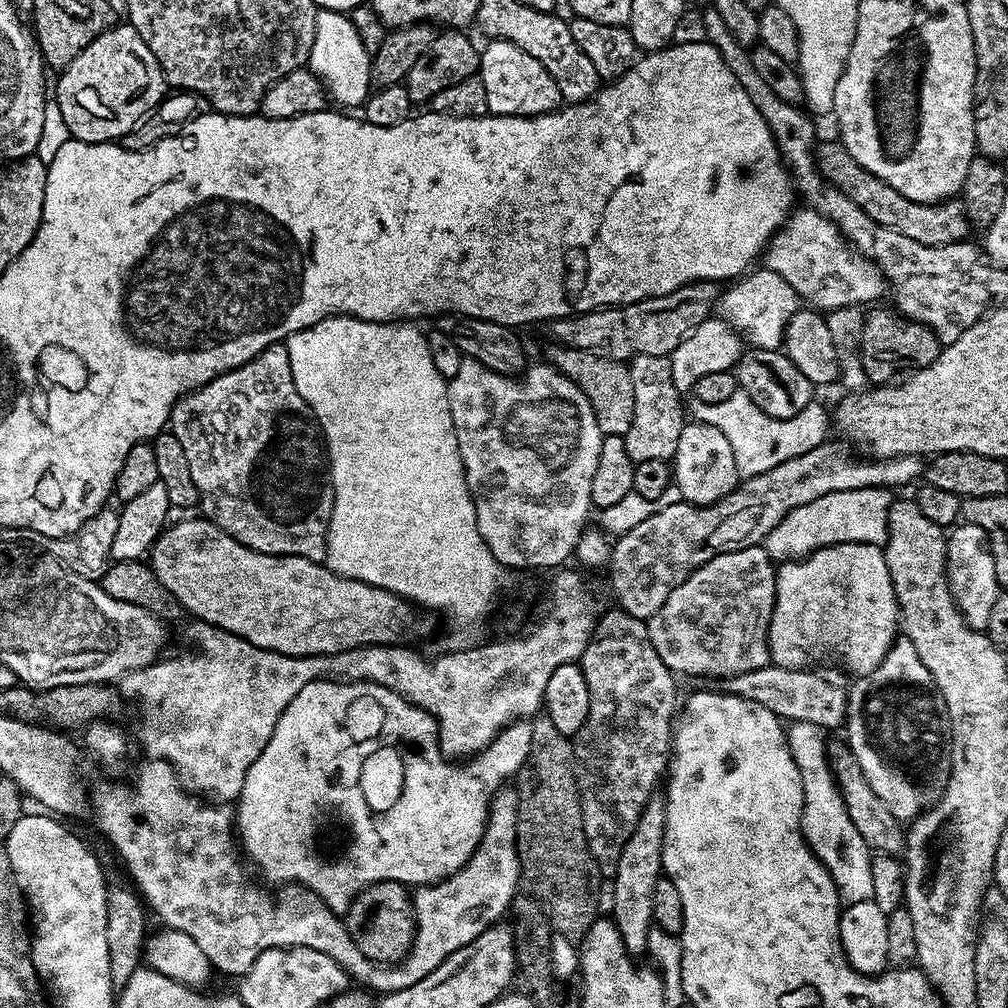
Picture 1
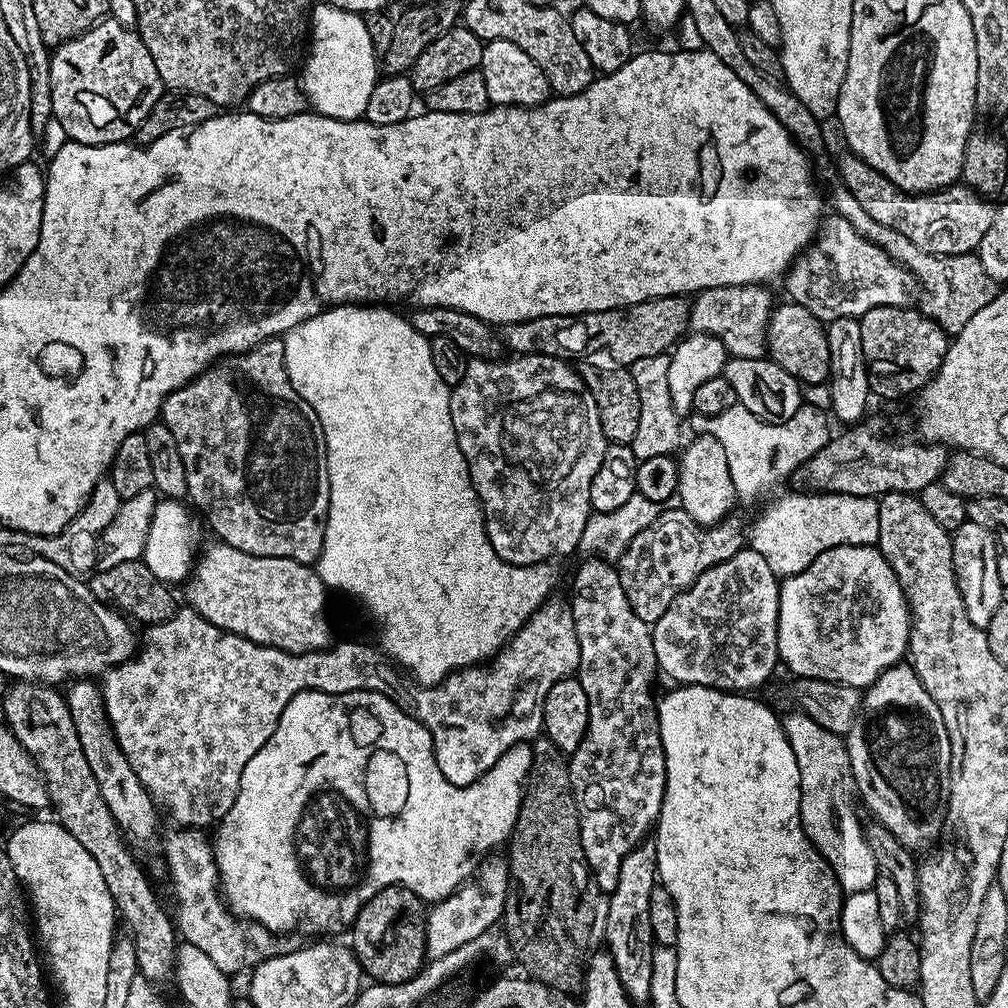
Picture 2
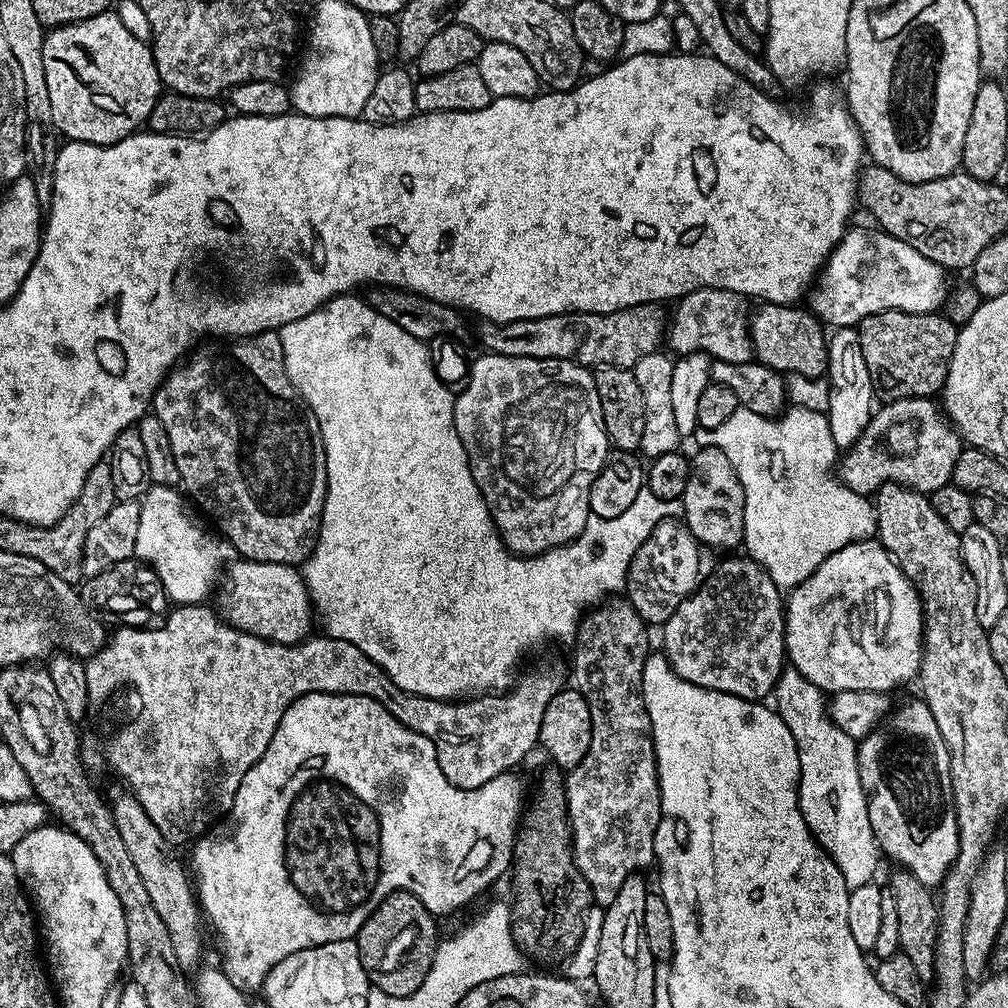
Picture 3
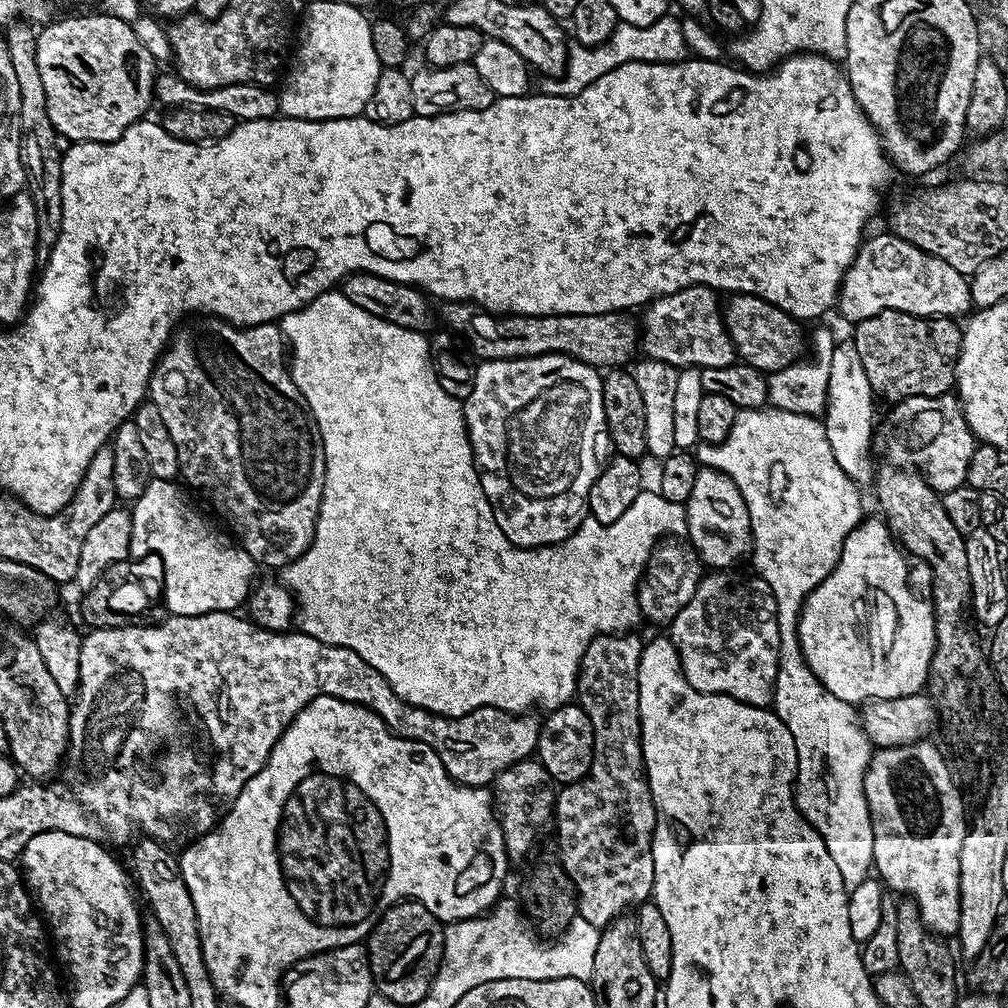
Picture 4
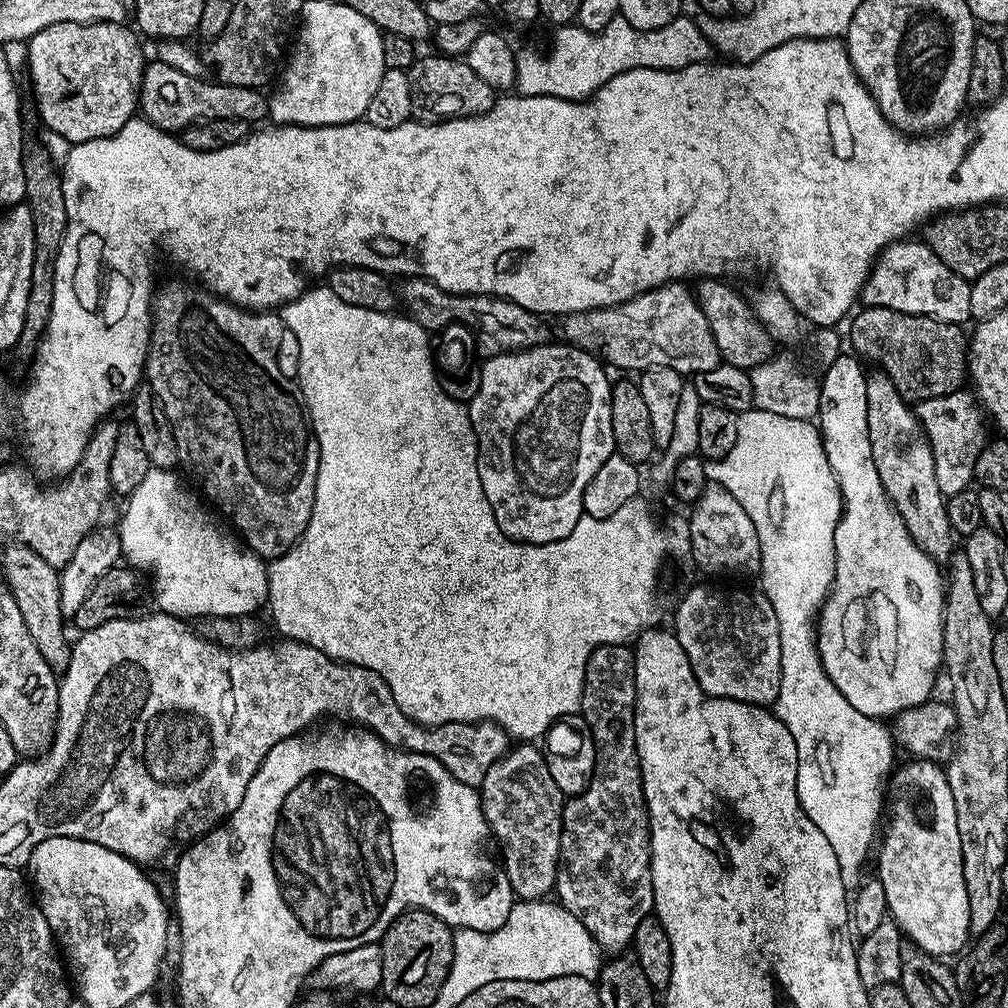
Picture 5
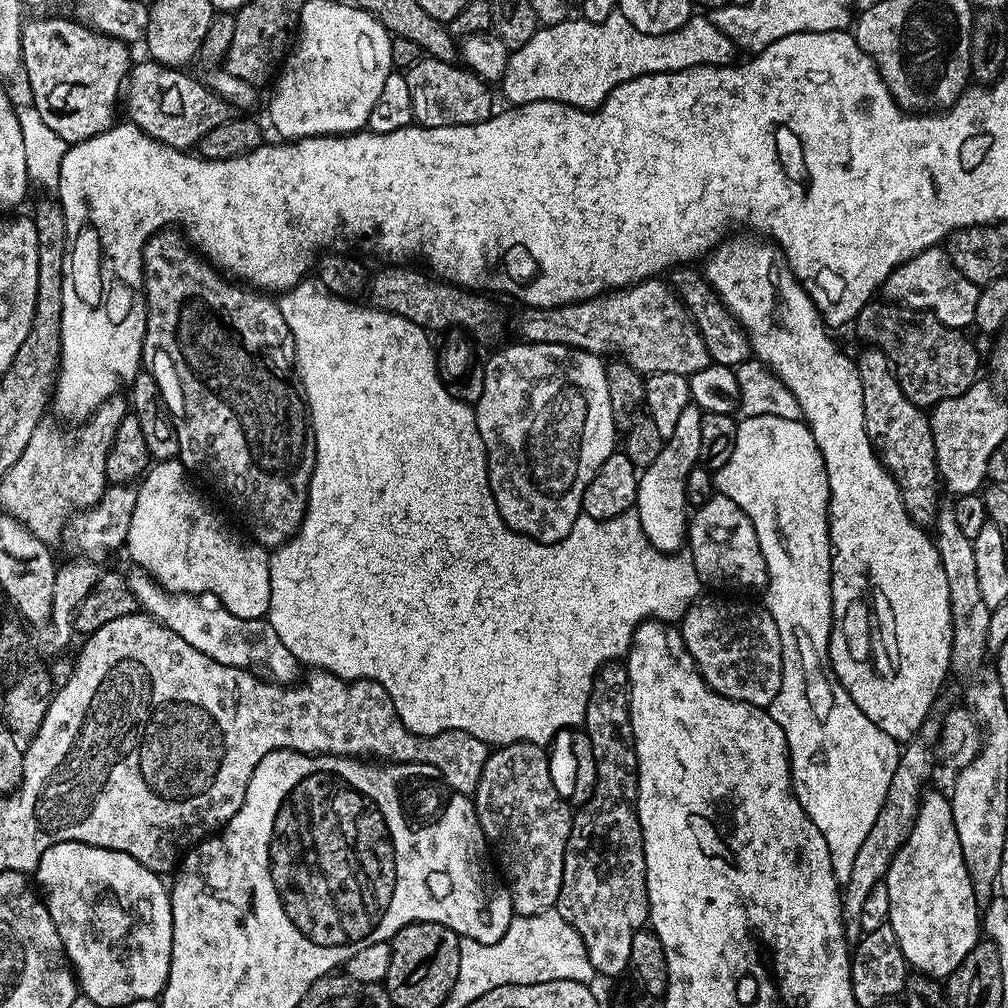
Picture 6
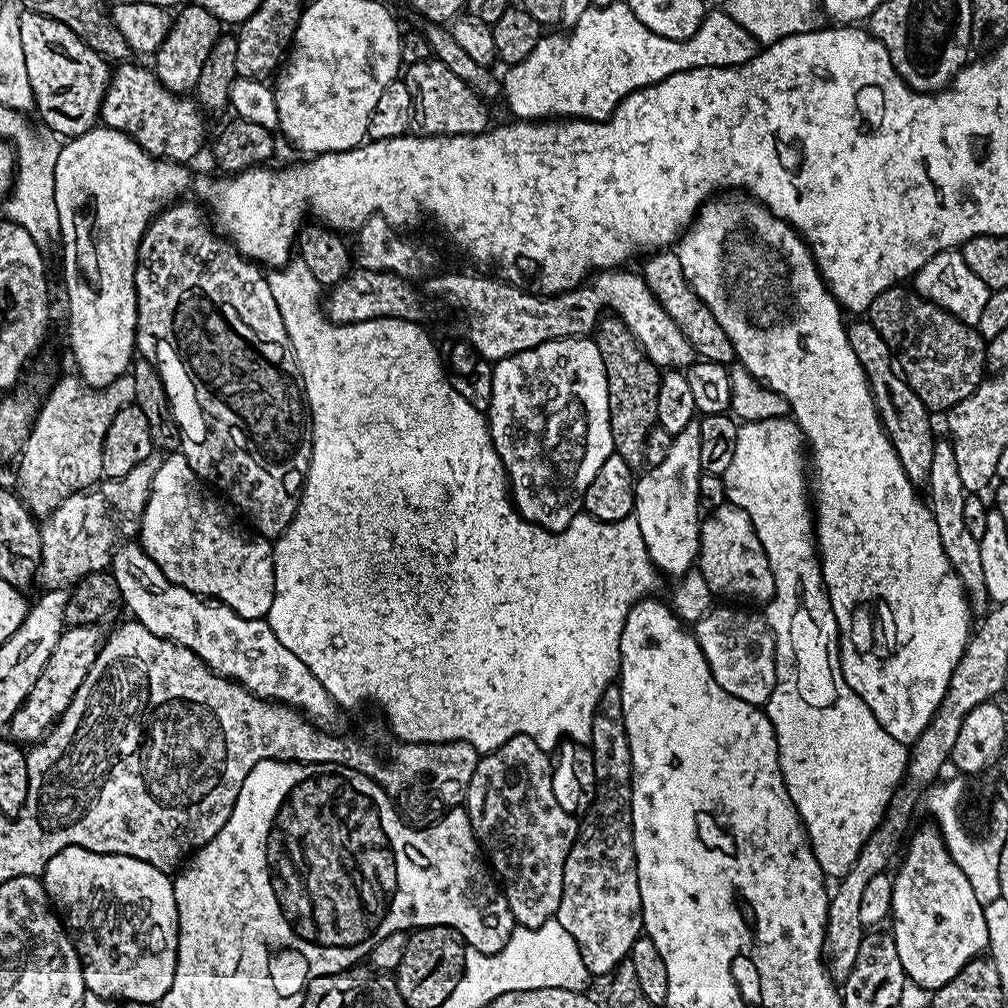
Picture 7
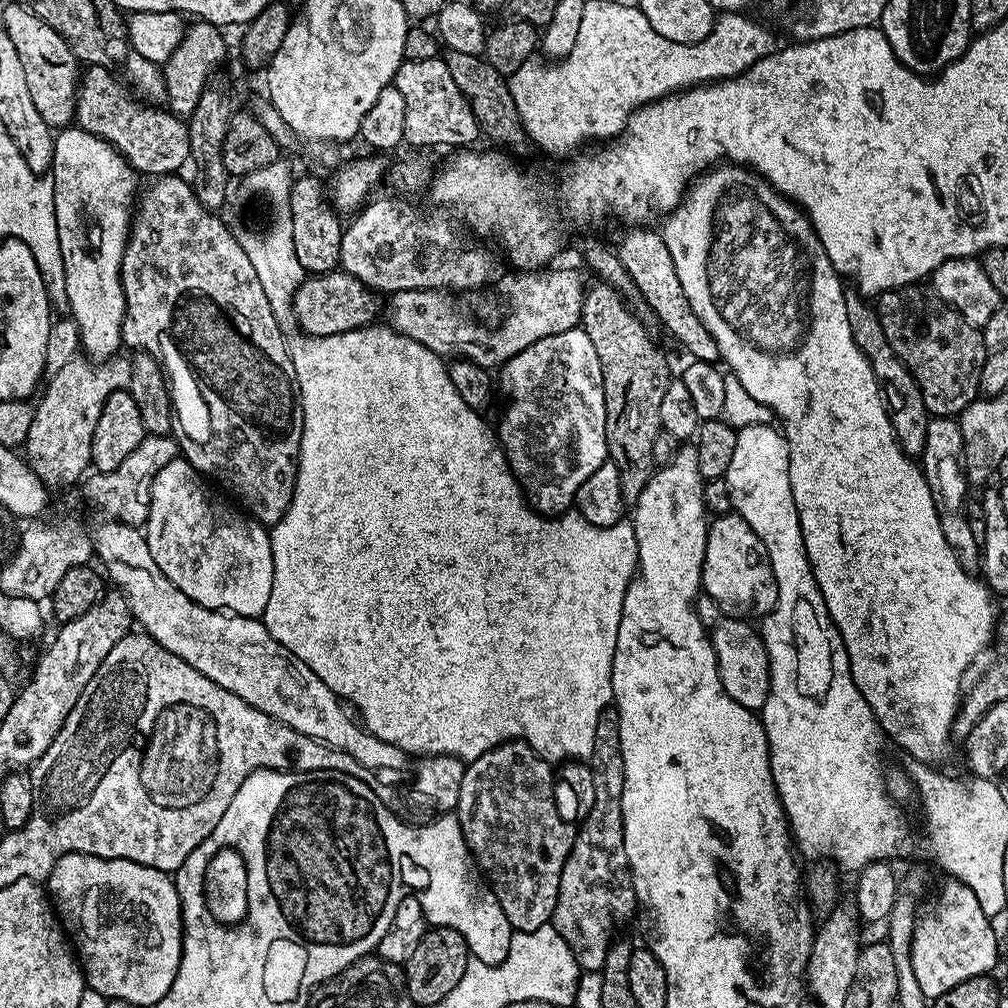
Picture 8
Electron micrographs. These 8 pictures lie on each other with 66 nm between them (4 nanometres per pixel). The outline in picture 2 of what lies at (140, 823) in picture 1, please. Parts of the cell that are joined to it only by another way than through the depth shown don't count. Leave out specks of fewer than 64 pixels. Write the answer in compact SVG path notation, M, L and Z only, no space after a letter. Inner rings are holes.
M198 828L172 830L164 840L164 864L168 867L168 876L172 879L172 892L176 895L174 914L177 933L187 943L198 946L202 954L207 954L218 966L218 970L229 974L247 973L249 970L282 952L292 952L301 947L302 940L296 934L277 935L261 924L236 917L225 911L224 897L220 891L220 875L216 869L216 855L212 853L213 841L204 837ZM485 859L475 876L445 900L435 901L426 912L427 955L432 960L442 958L478 938L482 933L497 927L504 915L504 903L507 900L509 874L507 863L503 859Z

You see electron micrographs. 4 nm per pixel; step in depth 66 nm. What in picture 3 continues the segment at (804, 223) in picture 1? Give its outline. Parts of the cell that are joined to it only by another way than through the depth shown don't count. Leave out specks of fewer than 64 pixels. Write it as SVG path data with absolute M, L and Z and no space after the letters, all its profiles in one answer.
M852 226L844 233L836 249L828 255L828 263L820 269L814 291L811 293L813 296L810 311L817 320L833 329L859 325L860 321L865 320L870 314L878 314L891 308L903 312L936 312L943 309L949 299L948 276L949 273L941 264L930 262L930 258L918 254L914 246L894 238L888 232L867 232L864 228Z

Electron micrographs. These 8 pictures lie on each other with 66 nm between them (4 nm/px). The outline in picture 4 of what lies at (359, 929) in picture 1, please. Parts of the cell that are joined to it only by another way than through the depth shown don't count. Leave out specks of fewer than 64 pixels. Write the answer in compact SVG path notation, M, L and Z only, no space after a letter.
M402 900L386 909L366 941L375 991L397 1006L415 1006L428 996L444 957L445 925L417 900Z

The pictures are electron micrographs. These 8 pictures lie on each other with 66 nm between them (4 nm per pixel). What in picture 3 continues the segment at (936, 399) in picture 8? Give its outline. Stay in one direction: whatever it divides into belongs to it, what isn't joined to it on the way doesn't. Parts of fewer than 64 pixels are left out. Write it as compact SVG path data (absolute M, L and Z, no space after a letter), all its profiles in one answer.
M891 308L870 314L860 321L858 329L872 391L881 401L901 400L911 396L932 398L943 389L958 331L957 325L947 315L936 312L903 312Z

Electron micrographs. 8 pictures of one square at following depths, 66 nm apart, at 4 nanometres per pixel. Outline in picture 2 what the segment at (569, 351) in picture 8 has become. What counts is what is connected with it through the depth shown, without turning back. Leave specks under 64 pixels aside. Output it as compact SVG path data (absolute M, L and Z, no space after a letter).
M516 356L508 359L503 362L469 359L462 382L450 388L450 418L484 511L490 546L494 546L498 558L507 564L542 564L579 549L592 512L590 482L594 482L598 466L602 466L609 441L604 438L592 392L584 385L584 379L575 367L564 372L563 400L560 396L544 396L544 380L540 375L544 372L545 357Z

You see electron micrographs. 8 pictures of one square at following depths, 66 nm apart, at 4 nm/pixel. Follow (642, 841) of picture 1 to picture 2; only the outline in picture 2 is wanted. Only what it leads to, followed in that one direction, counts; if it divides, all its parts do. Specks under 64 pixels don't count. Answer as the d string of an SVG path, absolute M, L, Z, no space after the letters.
M644 842L639 848L630 850L630 854L626 854L626 858L622 858L622 866L618 870L618 886L614 886L614 890L607 897L608 913L604 916L604 940L608 943L606 951L612 957L624 991L627 992L629 1000L633 1002L647 1001L650 997L650 982L652 981L650 966L654 947L650 930L650 890L654 890L657 886L656 846L655 843Z

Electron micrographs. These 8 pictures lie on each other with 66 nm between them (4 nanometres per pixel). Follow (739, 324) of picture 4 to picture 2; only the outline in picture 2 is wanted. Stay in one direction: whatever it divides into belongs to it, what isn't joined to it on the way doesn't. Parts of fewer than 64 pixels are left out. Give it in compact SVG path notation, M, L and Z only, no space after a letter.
M791 302L777 303L768 320L767 355L778 366L796 376L804 386L823 384L831 377L831 346L829 329L821 320L814 318L806 306L798 306Z

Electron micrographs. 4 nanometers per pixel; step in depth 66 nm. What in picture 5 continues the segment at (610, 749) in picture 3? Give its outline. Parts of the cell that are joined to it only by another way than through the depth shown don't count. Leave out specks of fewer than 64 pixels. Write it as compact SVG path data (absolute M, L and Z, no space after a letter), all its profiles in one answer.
M607 644L596 648L590 654L586 662L586 674L584 675L584 689L580 699L579 715L583 717L592 732L594 746L596 747L596 768L593 770L592 780L583 793L571 797L564 806L564 829L560 839L560 866L556 873L555 899L567 912L574 914L582 926L594 938L596 947L608 954L620 954L623 948L627 949L632 943L638 922L649 919L653 915L656 903L652 893L652 838L648 831L648 806L644 802L644 783L640 773L640 759L636 749L636 735L634 734L634 722L636 721L636 658L633 649L626 644Z

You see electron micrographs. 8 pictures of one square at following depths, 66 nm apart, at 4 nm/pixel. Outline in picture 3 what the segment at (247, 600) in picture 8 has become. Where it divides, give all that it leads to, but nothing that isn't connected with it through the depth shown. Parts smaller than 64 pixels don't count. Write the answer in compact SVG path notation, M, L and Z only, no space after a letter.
M153 484L140 500L135 559L156 571L173 605L204 604L207 596L217 591L222 573L233 556L230 541L209 527L176 488Z

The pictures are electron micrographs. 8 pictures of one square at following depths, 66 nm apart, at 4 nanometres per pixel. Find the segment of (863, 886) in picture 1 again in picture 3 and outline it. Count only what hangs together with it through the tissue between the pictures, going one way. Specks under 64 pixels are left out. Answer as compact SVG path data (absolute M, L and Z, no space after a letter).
M785 667L780 673L774 689L774 707L780 713L782 722L794 734L794 742L798 746L798 762L800 763L800 809L806 818L806 826L812 837L819 842L830 859L842 870L842 878L846 878L849 890L858 886L873 883L876 872L876 856L878 845L876 836L870 826L868 800L862 790L860 771L858 770L857 741L850 738L829 718L826 711L826 696L818 686L814 686L794 667Z

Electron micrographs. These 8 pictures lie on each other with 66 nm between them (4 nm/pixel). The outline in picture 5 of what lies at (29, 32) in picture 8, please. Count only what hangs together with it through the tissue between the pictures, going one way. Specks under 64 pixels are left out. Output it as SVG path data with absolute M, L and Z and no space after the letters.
M58 22L54 26L46 26L46 30L34 34L27 41L28 72L32 75L36 104L40 107L40 116L47 131L57 132L71 145L81 144L103 136L115 136L128 120L137 115L138 89L144 77L146 57L140 53L137 33L129 28L124 24Z

